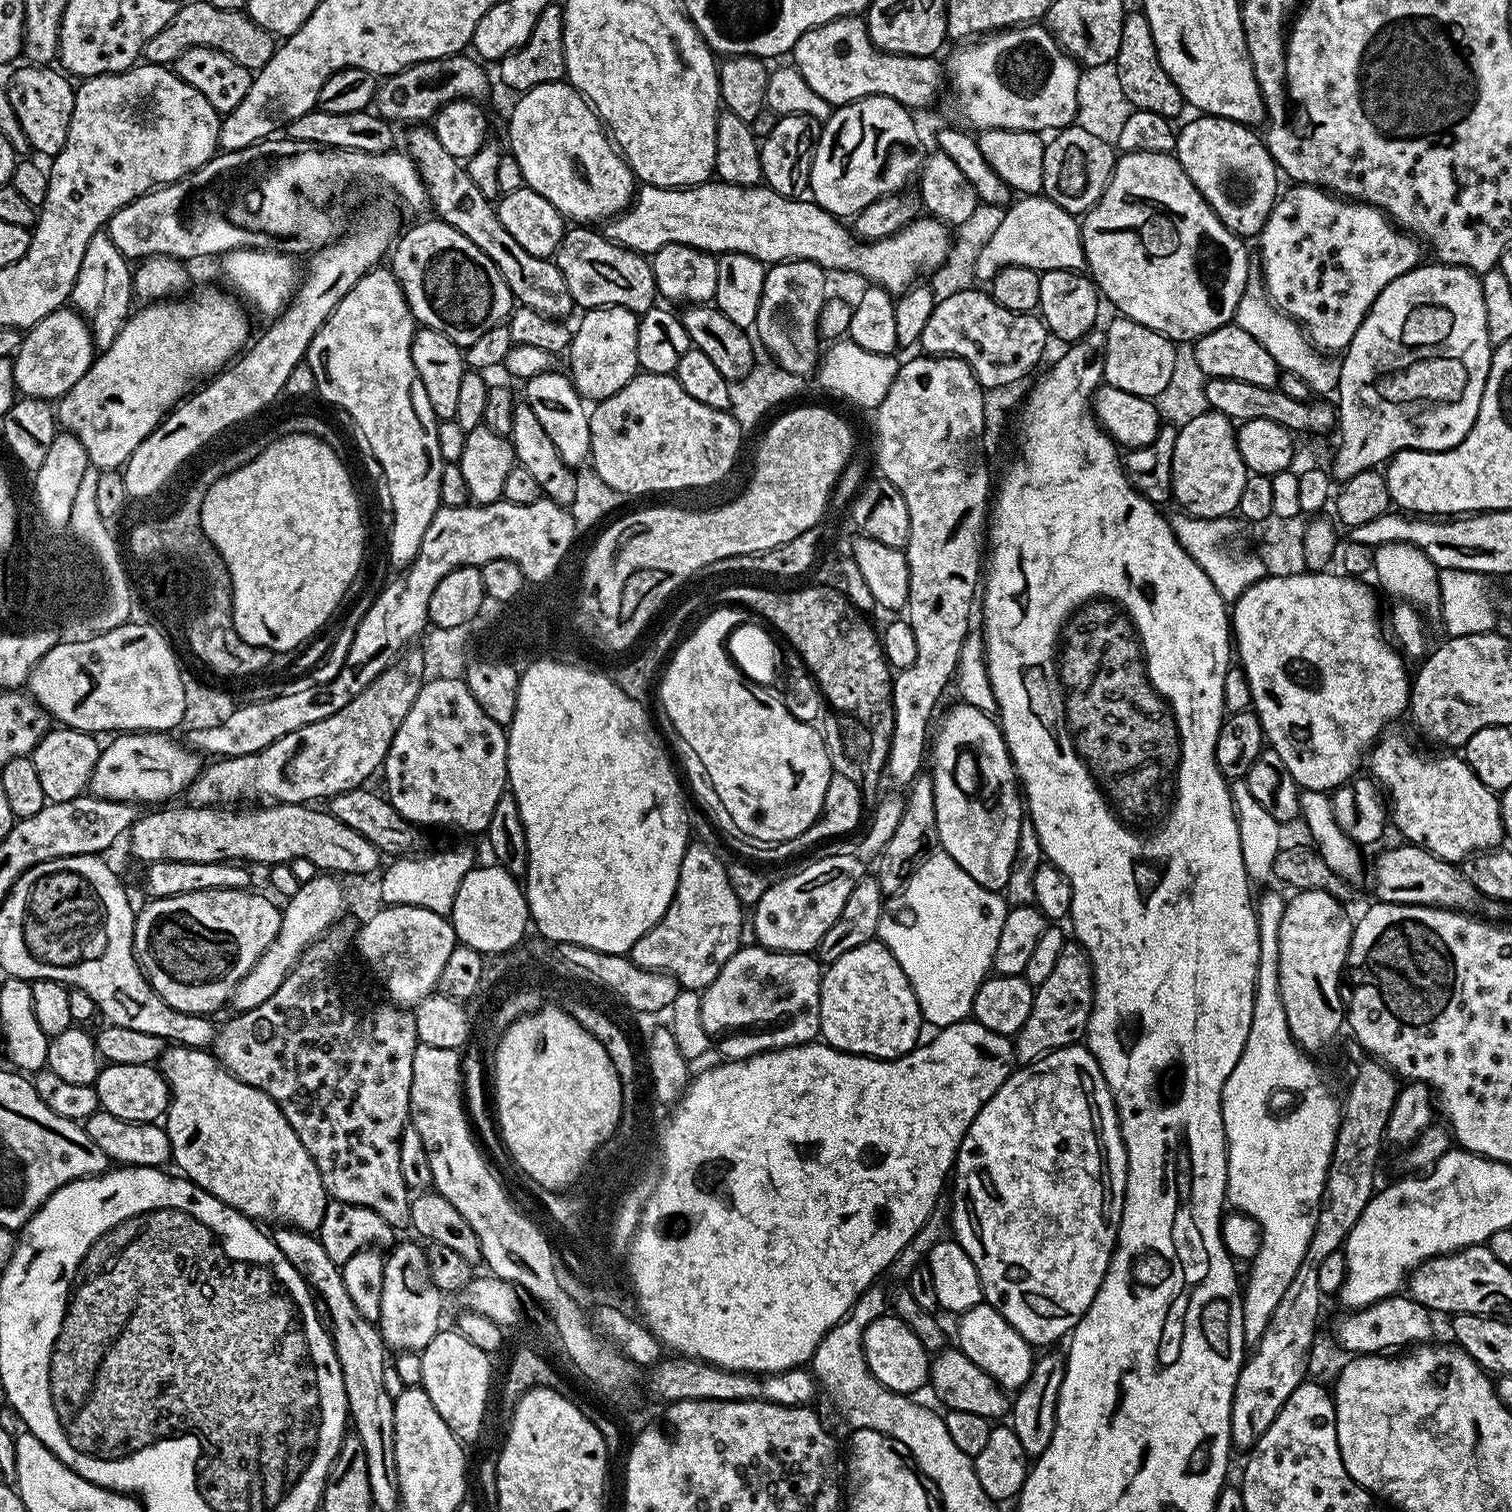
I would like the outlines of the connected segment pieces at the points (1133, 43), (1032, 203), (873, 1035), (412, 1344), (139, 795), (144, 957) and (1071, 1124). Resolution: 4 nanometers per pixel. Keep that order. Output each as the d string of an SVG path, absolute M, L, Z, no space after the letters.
M1129 11L1122 22L1122 42L1118 42L1118 54L1115 63L1121 83L1122 94L1133 109L1150 110L1154 114L1162 114L1176 118L1186 108L1184 96L1174 86L1174 82L1162 70L1162 62L1158 62L1158 50L1154 46L1154 34L1150 30L1150 22L1143 11Z
M1024 194L1013 199L1004 208L1001 226L978 255L976 280L990 282L1002 269L1010 266L1026 266L1038 273L1083 269L1084 243L1080 237L1080 220L1043 194Z
M879 939L854 946L833 964L823 969L820 977L820 1036L823 1043L839 1052L853 1052L856 1056L873 1056L875 1060L897 1060L921 1043L920 1024L925 1023L920 1013L918 998L902 970L898 958L890 954Z
M412 1240L406 1241L405 1244L397 1243L391 1249L393 1252L387 1253L384 1262L382 1310L378 1327L385 1345L391 1351L393 1348L393 1353L396 1354L403 1351L424 1351L424 1347L436 1337L437 1332L441 1331L440 1315L444 1312L446 1300L445 1293L440 1291L431 1277L425 1245Z
M131 732L115 735L109 745L106 744L100 751L98 762L91 774L88 790L91 795L108 801L126 801L142 804L154 802L162 804L178 794L183 795L189 785L193 783L203 771L203 757L195 749L187 745L178 744L172 736L163 732Z
M215 888L207 894L182 894L181 896L161 896L147 901L149 904L144 909L136 912L136 929L132 944L136 948L136 959L140 961L140 967L144 970L144 975L148 977L152 988L158 995L168 1003L176 1012L185 1014L213 1014L219 1010L223 1004L227 1005L232 998L232 991L246 978L249 970L258 962L262 953L274 942L274 938L280 929L280 918L282 915L279 907L275 908L264 896L255 896L252 890L242 888Z
M1073 1046L1070 1048L1060 1048L1056 1052L1049 1052L1047 1056L1043 1056L1041 1060L1036 1061L1031 1066L1021 1067L1019 1070L1013 1071L1008 1077L1008 1081L987 1100L978 1110L978 1114L974 1118L974 1122L968 1127L968 1132L964 1136L960 1148L956 1152L956 1162L954 1165L954 1179L950 1184L950 1192L952 1188L952 1216L950 1212L950 1228L954 1233L954 1239L957 1244L962 1246L962 1250L966 1250L966 1254L974 1262L974 1266L980 1275L982 1282L982 1290L984 1291L984 1300L992 1308L998 1310L998 1314L1002 1314L1002 1318L1006 1318L1006 1322L1010 1322L1010 1326L1014 1326L1014 1330L1018 1330L1018 1334L1022 1334L1022 1338L1026 1338L1026 1342L1033 1346L1039 1344L1048 1344L1044 1346L1052 1346L1055 1340L1060 1340L1069 1335L1076 1323L1079 1322L1086 1314L1086 1310L1090 1306L1090 1302L1094 1302L1094 1294L1098 1294L1098 1290L1104 1281L1104 1275L1108 1269L1108 1264L1112 1261L1112 1251L1116 1249L1116 1235L1120 1229L1120 1219L1122 1218L1122 1210L1124 1209L1124 1191L1126 1190L1126 1182L1128 1181L1128 1155L1124 1149L1124 1139L1120 1133L1120 1120L1116 1117L1116 1103L1112 1101L1112 1091L1108 1088L1106 1078L1102 1074L1102 1070L1098 1066L1098 1062L1084 1046Z

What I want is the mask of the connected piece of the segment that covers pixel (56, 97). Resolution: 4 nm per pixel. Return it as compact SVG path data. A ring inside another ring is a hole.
M23 67L6 81L10 106L14 106L14 114L26 134L29 149L51 158L60 153L62 146L66 146L66 134L70 134L70 118L74 114L76 88L73 81L55 67Z

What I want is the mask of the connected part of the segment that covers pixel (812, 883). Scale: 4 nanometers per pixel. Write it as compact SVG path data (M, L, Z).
M836 852L833 856L824 856L797 872L785 875L779 882L772 884L766 894L754 906L751 913L754 922L756 944L775 952L815 953L822 942L822 934L834 926L850 890L858 881L865 879L864 864L852 852Z

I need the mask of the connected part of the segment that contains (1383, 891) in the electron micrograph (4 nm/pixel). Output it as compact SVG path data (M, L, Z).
M1400 842L1397 848L1388 848L1376 860L1376 865L1371 865L1372 888L1376 891L1375 899L1382 904L1421 904L1427 908L1450 908L1457 912L1472 914L1476 907L1482 903L1480 892L1464 876L1463 867L1457 866L1453 861L1440 860L1427 848L1420 848L1417 844Z

